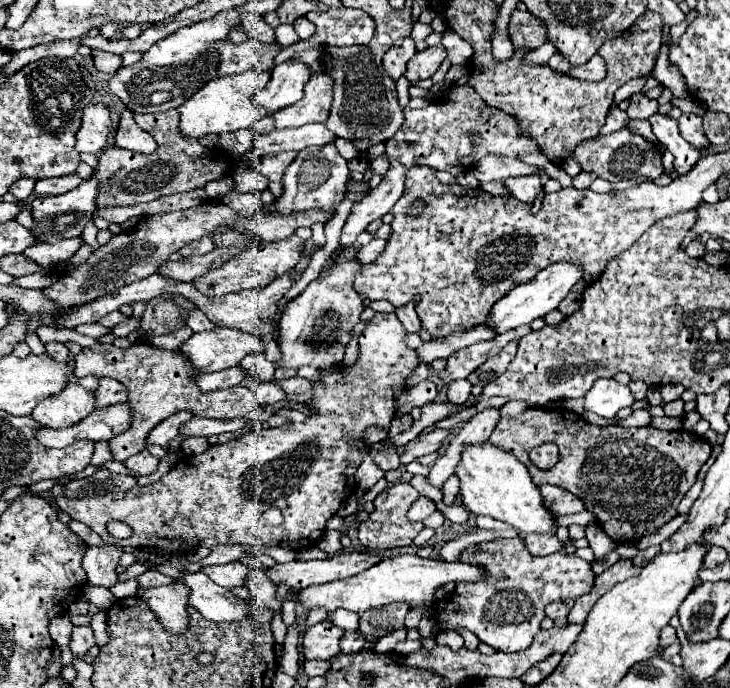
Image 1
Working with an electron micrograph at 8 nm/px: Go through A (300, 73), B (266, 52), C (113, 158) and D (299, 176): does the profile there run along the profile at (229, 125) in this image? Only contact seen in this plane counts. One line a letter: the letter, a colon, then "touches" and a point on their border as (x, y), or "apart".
A: touches (260, 89)
B: touches (244, 71)
C: touches (181, 132)
D: apart

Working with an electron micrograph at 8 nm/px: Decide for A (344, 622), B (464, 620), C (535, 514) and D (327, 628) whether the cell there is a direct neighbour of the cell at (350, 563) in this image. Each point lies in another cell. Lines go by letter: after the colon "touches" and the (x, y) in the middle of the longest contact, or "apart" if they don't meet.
A: apart
B: apart
C: apart
D: apart

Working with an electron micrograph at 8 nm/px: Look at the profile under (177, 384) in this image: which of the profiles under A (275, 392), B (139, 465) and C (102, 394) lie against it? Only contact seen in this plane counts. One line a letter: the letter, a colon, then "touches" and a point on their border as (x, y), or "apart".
A: touches (256, 399)
B: touches (134, 453)
C: touches (118, 381)

